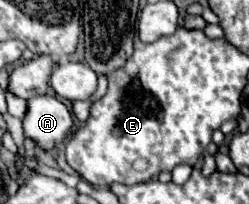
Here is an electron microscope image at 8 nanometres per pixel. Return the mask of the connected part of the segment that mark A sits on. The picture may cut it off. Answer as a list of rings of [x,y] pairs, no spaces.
[[[46,93],[28,101],[24,133],[38,149],[50,151],[66,139],[72,127],[72,115],[62,101]]]

